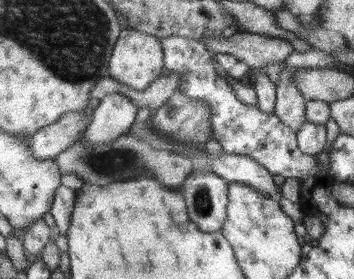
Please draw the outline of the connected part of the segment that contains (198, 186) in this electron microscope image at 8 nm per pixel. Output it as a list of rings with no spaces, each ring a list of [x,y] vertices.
[[[191,172],[179,187],[187,215],[201,231],[220,231],[225,221],[227,189],[227,182],[213,172]]]

